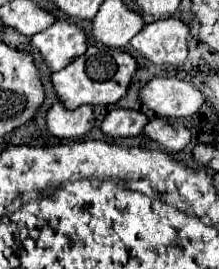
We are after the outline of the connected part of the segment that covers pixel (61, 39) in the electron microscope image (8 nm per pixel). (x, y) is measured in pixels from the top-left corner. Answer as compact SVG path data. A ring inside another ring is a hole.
M57 20L51 28L35 34L31 44L39 50L45 64L53 72L65 68L87 50L87 38L83 30L67 20Z

